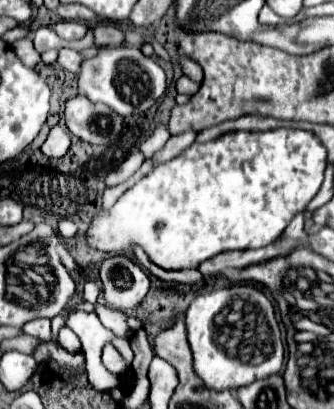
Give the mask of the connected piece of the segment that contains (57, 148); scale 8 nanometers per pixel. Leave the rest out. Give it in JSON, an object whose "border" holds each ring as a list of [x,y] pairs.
{"border":[[[55,125],[49,131],[49,137],[45,139],[45,143],[41,145],[41,153],[45,157],[51,157],[51,159],[61,159],[69,151],[69,145],[71,145],[69,133],[63,127]]]}

